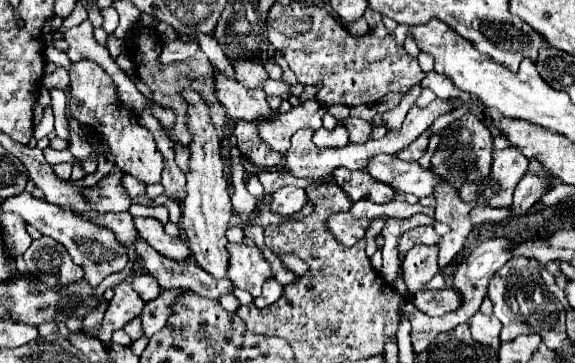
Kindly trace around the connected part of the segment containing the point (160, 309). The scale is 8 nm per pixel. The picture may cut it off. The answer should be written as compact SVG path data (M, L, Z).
M185 288L167 290L167 292L163 292L157 300L145 304L145 308L143 308L143 312L141 312L141 320L143 320L143 330L145 330L145 336L147 336L147 338L153 336L155 332L163 330L163 326L165 326L167 320L169 320L169 316L173 314L171 306L173 306L175 300L177 300L181 294L185 294L185 292L189 292L189 290L185 290Z

